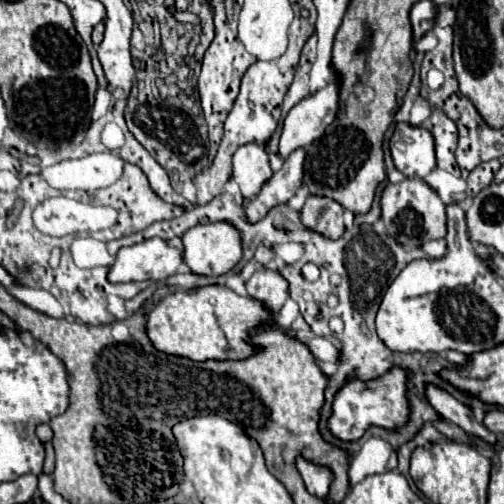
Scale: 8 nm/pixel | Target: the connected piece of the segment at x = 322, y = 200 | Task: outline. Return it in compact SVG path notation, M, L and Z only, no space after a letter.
M308 196L302 208L302 224L320 232L326 238L340 238L344 232L342 206L326 196Z

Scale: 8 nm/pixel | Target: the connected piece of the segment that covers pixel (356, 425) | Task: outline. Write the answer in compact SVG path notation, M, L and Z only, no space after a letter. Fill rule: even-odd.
M392 368L386 376L370 382L350 382L336 394L334 410L330 416L330 430L334 436L342 440L358 440L368 426L384 426L384 428L398 428L406 422L410 414L410 406L406 400L406 372L400 368Z

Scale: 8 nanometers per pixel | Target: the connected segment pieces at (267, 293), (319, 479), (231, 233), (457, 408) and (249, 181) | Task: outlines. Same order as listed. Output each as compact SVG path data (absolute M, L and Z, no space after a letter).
M260 268L246 282L246 290L248 296L264 302L272 312L278 312L288 296L288 282L282 278L280 272Z
M304 456L296 458L296 468L302 474L306 490L320 500L328 500L330 484L334 480L332 470L328 466L322 466L322 464L312 464L310 460L304 460Z
M212 222L190 228L184 236L184 262L196 274L220 276L242 258L242 236L228 222Z
M428 384L426 386L426 400L442 418L454 422L456 426L460 426L468 434L474 434L486 442L496 442L496 436L490 430L486 430L484 424L474 420L472 410L466 404L462 404L460 400L456 400L452 394L448 394L444 388L440 388L436 384Z
M244 144L234 154L232 178L238 182L244 198L256 196L262 184L272 176L268 152L258 144Z

